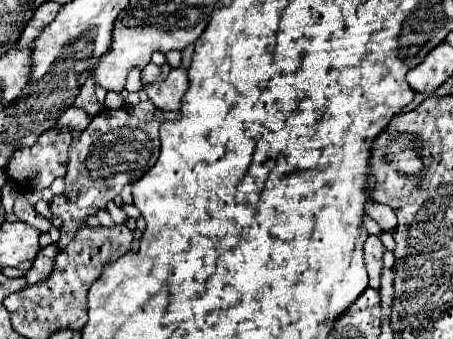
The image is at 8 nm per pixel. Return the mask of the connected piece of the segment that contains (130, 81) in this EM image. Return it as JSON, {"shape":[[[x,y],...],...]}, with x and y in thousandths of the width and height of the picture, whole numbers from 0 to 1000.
{"shape":[[[294,201],[289,212],[283,218],[276,263],[300,271],[313,263],[311,242],[311,206],[307,201]]]}

